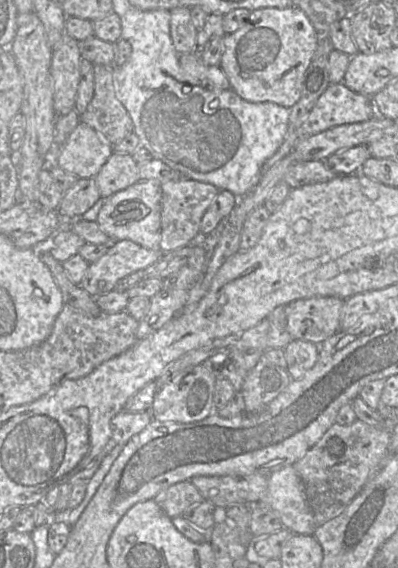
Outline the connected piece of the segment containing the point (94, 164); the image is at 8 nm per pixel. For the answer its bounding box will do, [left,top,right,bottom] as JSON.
[54,123,113,178]

